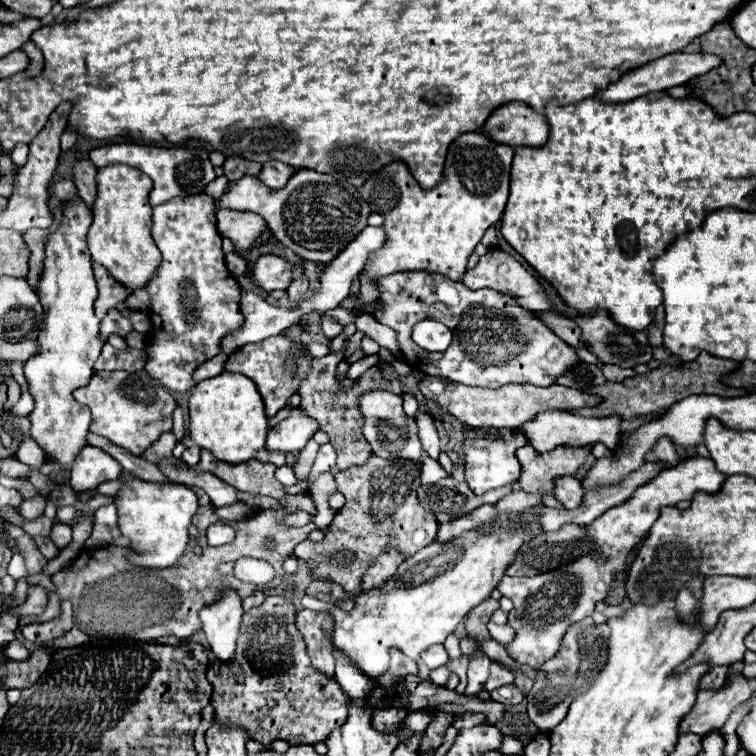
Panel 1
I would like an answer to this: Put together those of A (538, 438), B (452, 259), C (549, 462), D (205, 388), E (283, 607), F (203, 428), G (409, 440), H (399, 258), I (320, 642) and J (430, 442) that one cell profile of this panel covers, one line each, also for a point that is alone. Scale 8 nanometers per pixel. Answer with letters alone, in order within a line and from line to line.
A
B H
C
D F
E
G
I
J

